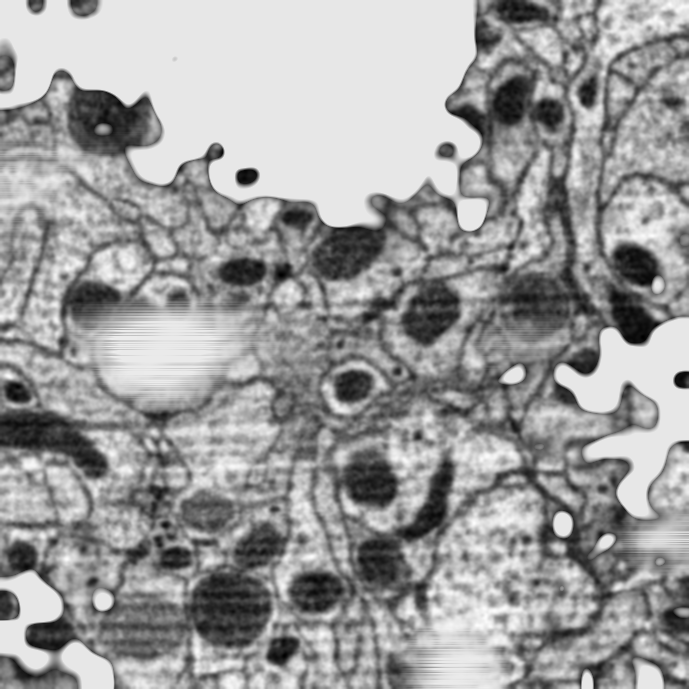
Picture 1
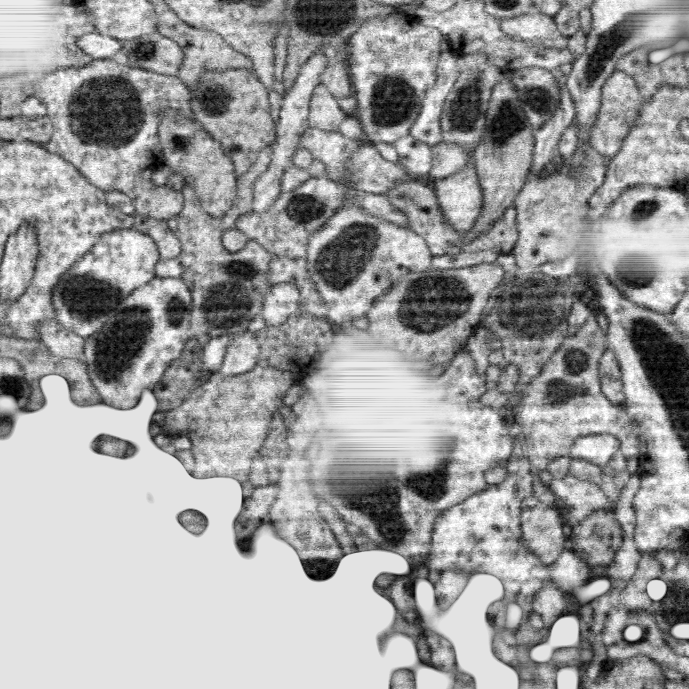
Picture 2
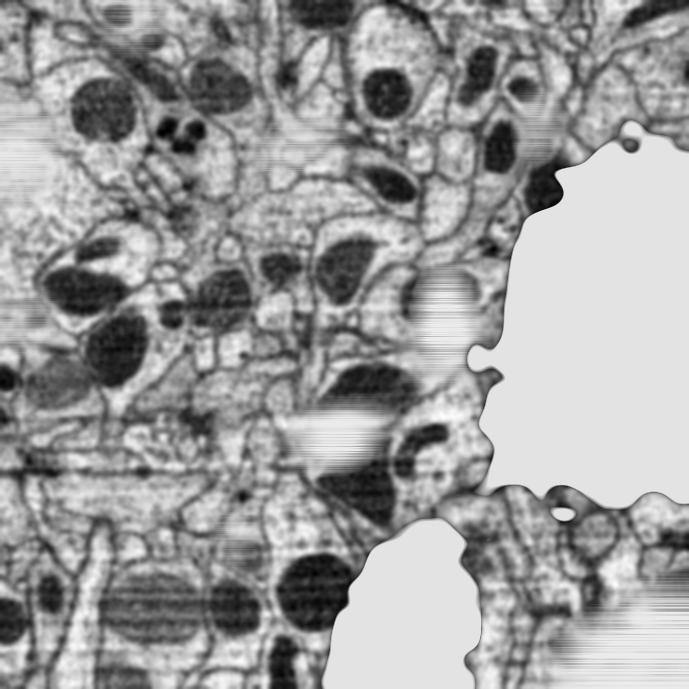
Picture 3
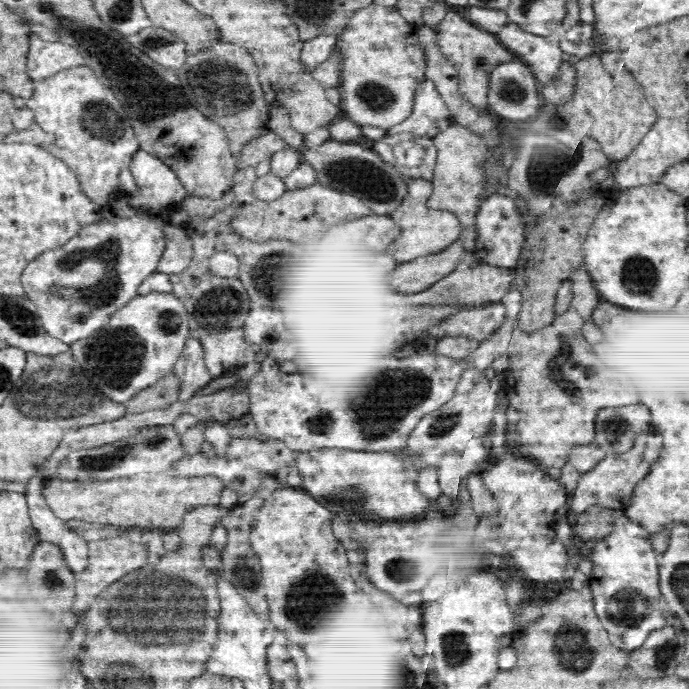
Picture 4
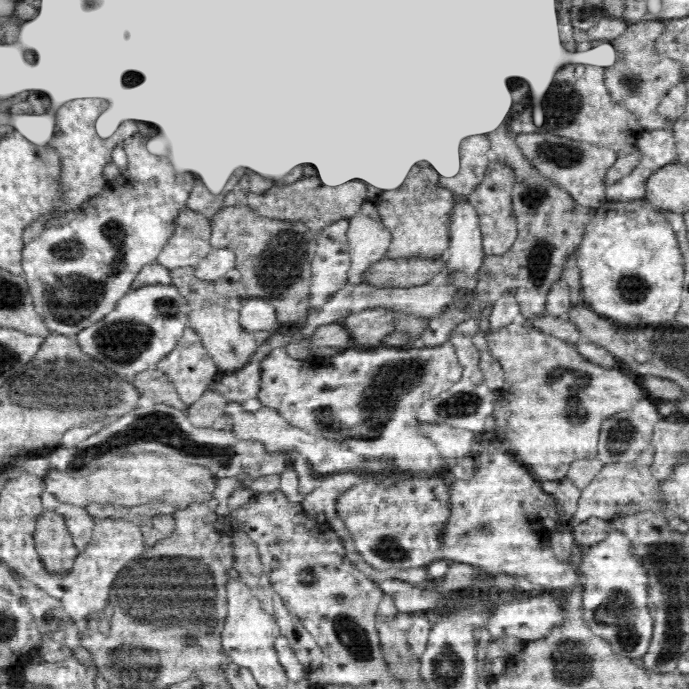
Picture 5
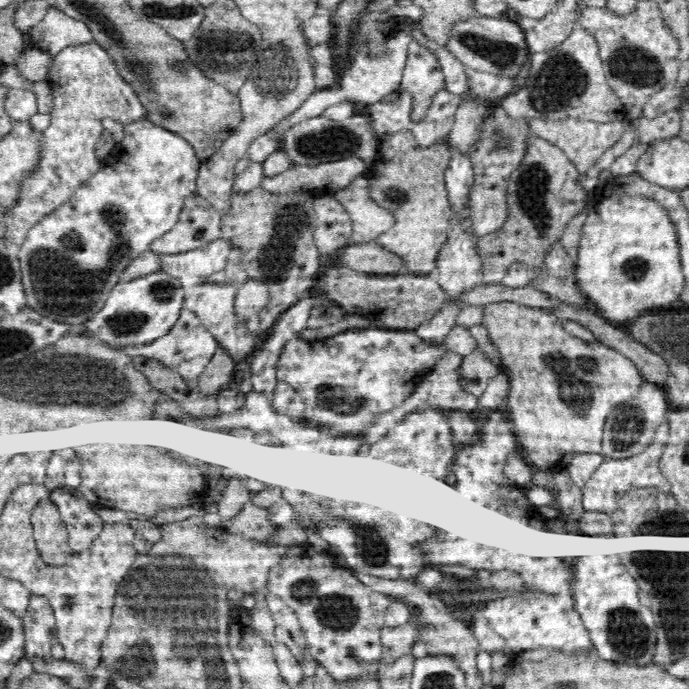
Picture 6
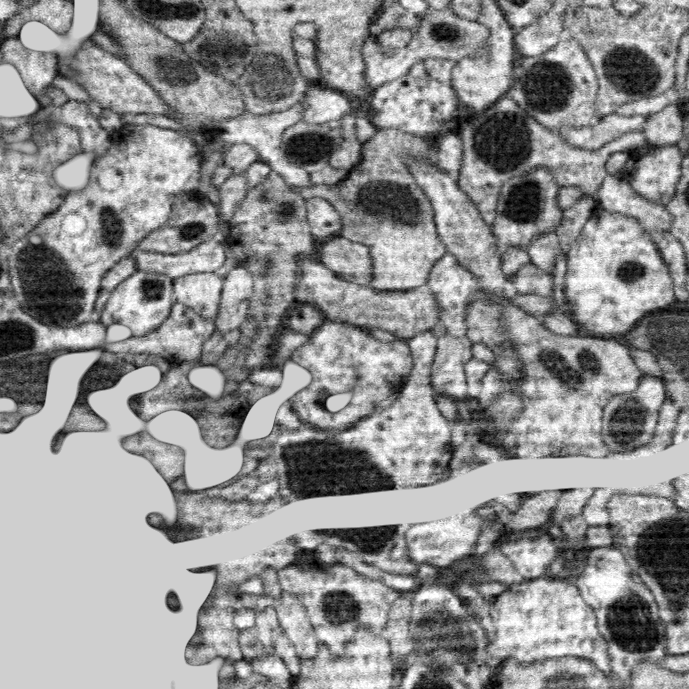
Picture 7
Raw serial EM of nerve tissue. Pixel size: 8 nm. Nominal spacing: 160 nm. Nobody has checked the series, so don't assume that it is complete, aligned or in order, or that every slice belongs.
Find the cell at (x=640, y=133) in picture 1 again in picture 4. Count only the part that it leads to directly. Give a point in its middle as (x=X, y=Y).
(x=669, y=143)

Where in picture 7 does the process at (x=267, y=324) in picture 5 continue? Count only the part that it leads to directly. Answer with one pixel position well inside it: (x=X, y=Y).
(x=238, y=284)

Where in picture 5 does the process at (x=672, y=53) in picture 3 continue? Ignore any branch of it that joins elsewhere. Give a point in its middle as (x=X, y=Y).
(x=636, y=76)

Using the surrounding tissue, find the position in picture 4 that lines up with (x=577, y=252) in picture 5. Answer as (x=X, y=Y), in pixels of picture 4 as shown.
(x=580, y=242)

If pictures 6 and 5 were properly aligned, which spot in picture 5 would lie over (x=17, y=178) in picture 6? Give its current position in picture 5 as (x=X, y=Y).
(x=15, y=189)

